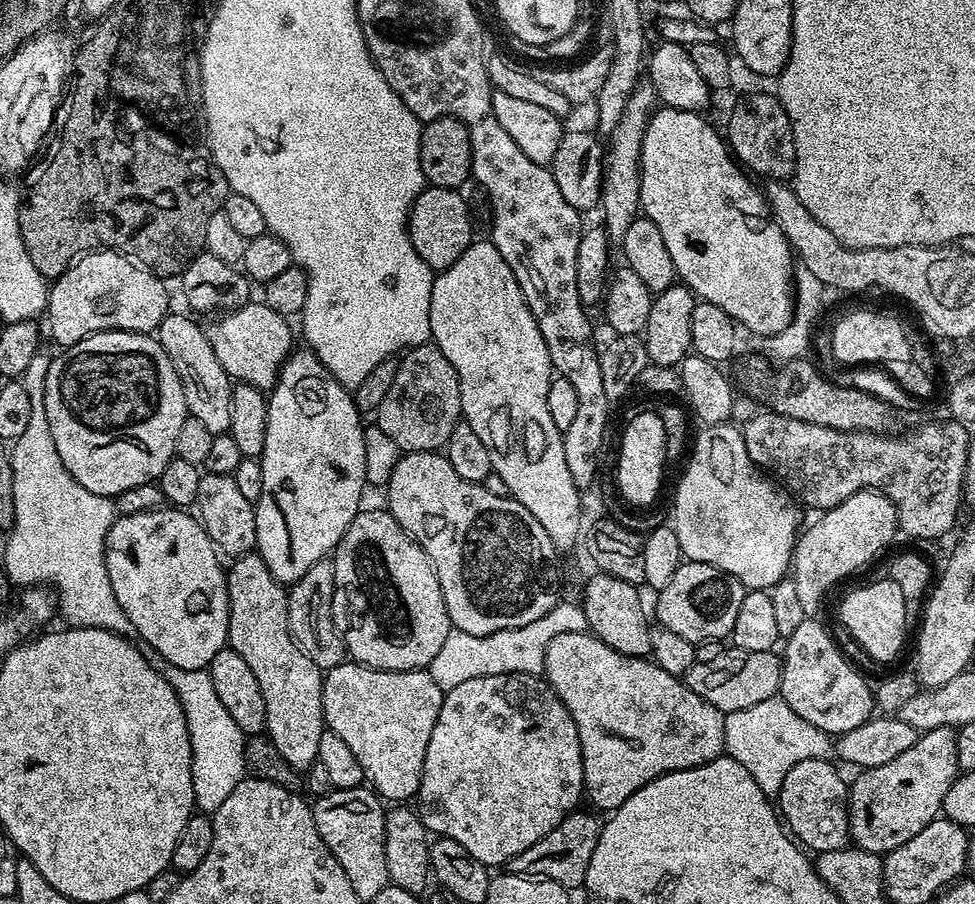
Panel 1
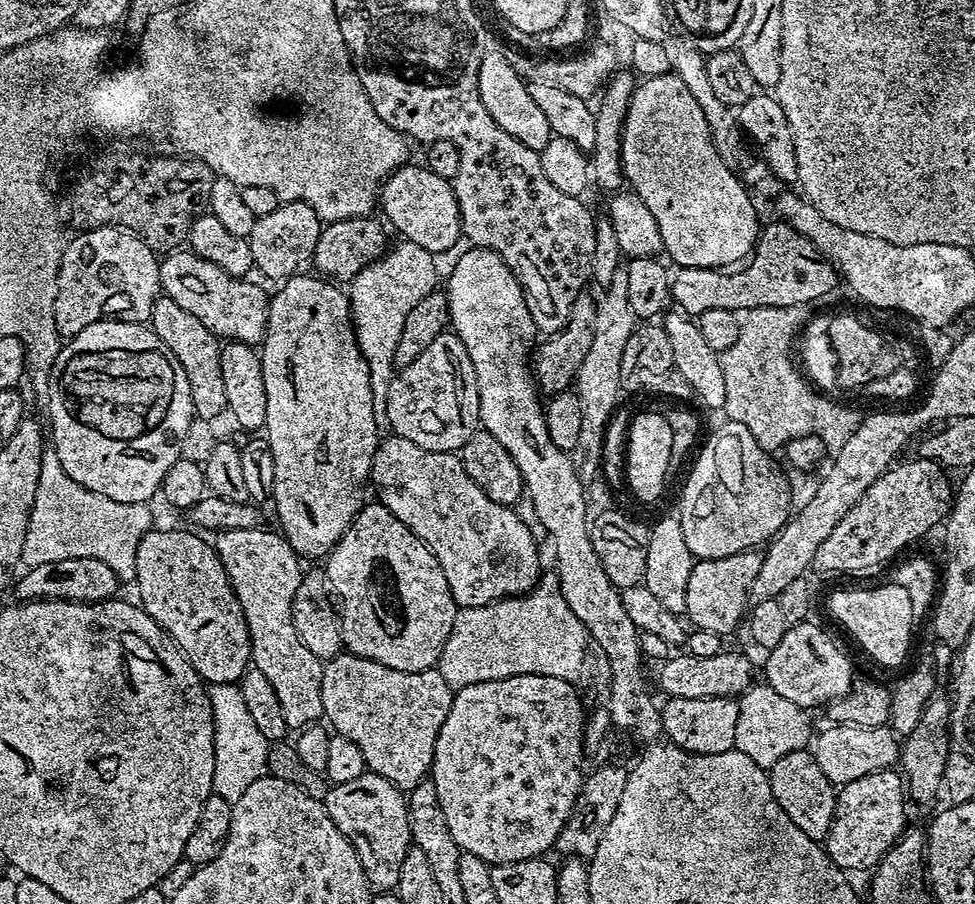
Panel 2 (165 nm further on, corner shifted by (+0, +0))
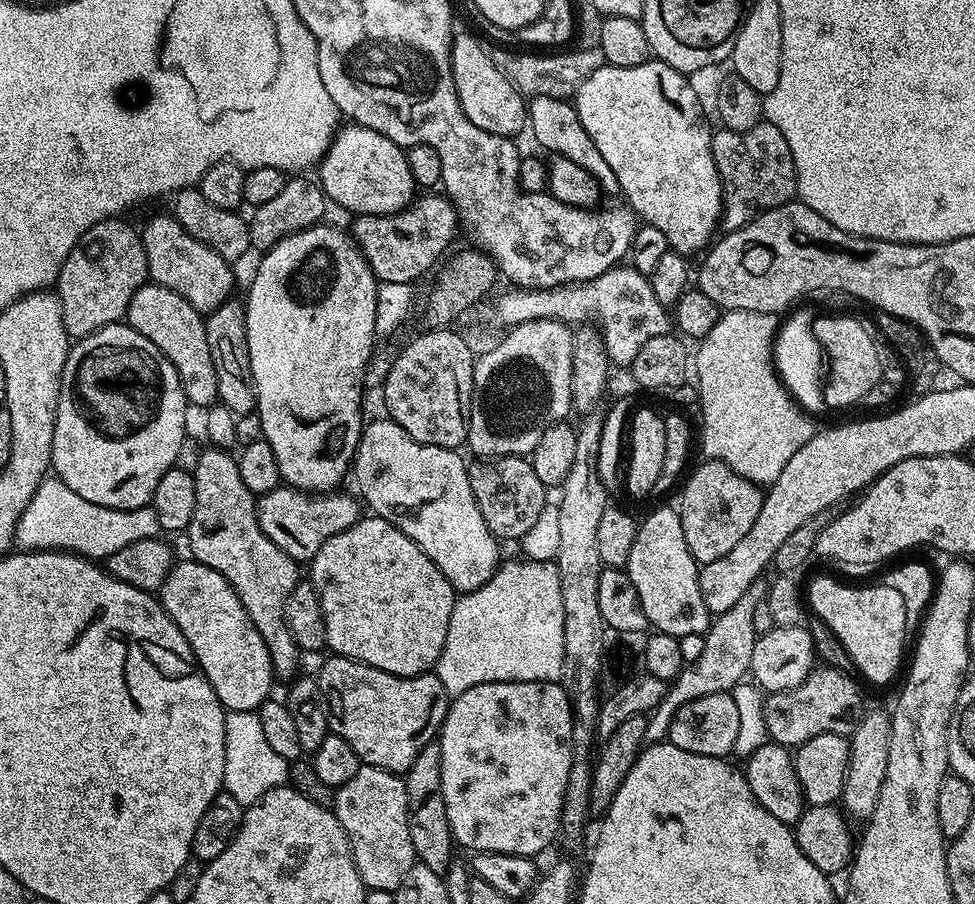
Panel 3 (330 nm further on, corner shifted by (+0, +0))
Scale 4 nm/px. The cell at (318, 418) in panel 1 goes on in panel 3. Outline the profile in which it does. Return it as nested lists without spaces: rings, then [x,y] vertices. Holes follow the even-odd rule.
[[[321,222],[315,224],[313,228],[307,228],[301,232],[295,232],[290,234],[286,238],[282,238],[275,244],[272,248],[267,249],[263,253],[264,256],[260,260],[260,265],[256,268],[256,273],[252,276],[252,285],[248,288],[248,304],[246,300],[246,315],[244,321],[248,327],[248,353],[250,354],[250,370],[252,371],[252,381],[256,387],[256,411],[260,413],[260,421],[262,422],[262,430],[264,431],[263,439],[270,442],[270,450],[274,450],[274,458],[278,458],[278,470],[280,471],[280,479],[289,488],[298,488],[306,492],[313,494],[327,494],[333,490],[339,489],[340,484],[344,480],[344,475],[349,475],[350,469],[353,467],[354,461],[356,459],[356,447],[360,441],[360,433],[364,430],[364,425],[366,423],[366,417],[364,417],[364,412],[360,409],[360,403],[364,400],[364,391],[366,391],[366,385],[364,383],[364,371],[368,368],[368,361],[372,359],[374,355],[374,347],[372,348],[372,343],[378,340],[376,335],[376,289],[378,287],[378,281],[376,275],[372,272],[372,267],[366,262],[366,258],[360,252],[359,246],[356,244],[355,240],[352,239],[351,235],[347,231],[344,232],[340,228],[335,228],[334,225],[328,224],[329,222]]]

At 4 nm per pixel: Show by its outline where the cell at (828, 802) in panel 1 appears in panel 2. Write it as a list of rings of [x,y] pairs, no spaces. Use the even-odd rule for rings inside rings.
[[[811,751],[791,752],[778,758],[778,762],[767,769],[767,774],[772,797],[778,802],[782,814],[786,814],[786,818],[811,840],[823,841],[832,821],[837,789],[824,777],[822,770],[818,770]]]

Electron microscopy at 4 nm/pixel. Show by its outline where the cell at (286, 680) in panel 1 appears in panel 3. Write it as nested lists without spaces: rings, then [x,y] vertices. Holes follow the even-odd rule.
[[[208,446],[201,451],[194,473],[194,518],[188,523],[186,529],[188,548],[192,551],[189,553],[191,559],[218,570],[218,574],[222,574],[222,578],[230,582],[246,614],[250,614],[250,622],[254,622],[258,634],[262,634],[262,642],[266,642],[266,650],[270,650],[273,673],[279,679],[281,676],[284,682],[288,682],[297,675],[296,667],[300,664],[300,656],[302,657],[302,649],[294,642],[290,634],[290,626],[286,626],[284,617],[286,598],[298,583],[298,576],[296,576],[298,564],[281,548],[274,546],[274,542],[270,542],[266,534],[262,534],[256,517],[257,497],[253,496],[250,490],[246,490],[246,482],[242,482],[242,474],[236,462],[237,457],[223,448]]]

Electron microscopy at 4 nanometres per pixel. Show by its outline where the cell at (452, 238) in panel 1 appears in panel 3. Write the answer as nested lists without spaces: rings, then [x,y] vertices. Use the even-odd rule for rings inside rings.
[[[348,122],[337,131],[332,145],[320,159],[318,171],[318,183],[325,197],[356,216],[385,216],[401,212],[418,192],[405,149],[390,142],[386,134],[378,134],[378,130],[370,130],[361,124]]]

